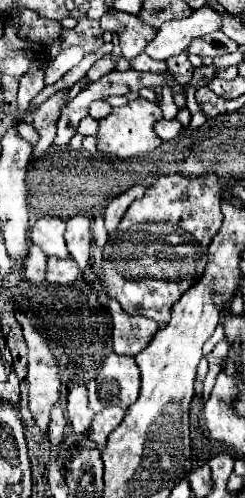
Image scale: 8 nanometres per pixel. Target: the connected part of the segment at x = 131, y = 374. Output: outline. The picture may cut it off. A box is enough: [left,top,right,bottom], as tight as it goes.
[97,353,139,409]

